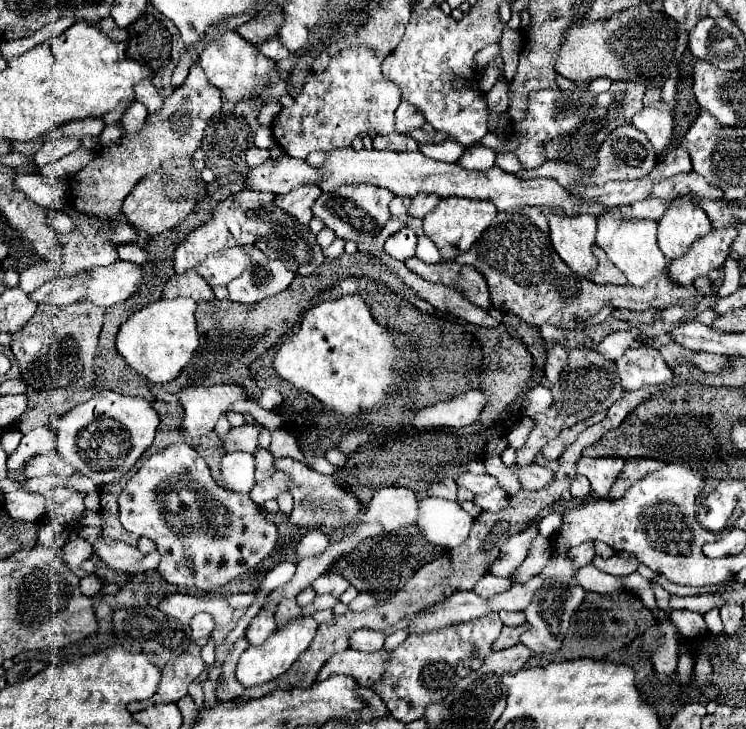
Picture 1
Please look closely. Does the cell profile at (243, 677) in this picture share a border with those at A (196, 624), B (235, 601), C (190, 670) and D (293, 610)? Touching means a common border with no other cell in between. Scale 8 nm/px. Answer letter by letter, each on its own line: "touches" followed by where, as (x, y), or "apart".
A: apart
B: apart
C: apart
D: touches (289, 620)

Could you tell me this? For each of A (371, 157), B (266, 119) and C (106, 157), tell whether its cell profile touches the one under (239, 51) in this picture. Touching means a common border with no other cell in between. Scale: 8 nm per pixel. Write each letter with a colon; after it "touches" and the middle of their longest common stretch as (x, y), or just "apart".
A: apart
B: touches (269, 99)
C: touches (210, 81)

